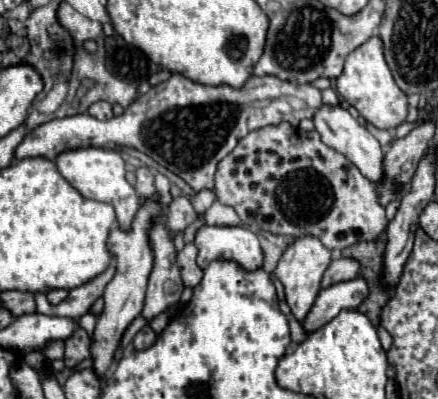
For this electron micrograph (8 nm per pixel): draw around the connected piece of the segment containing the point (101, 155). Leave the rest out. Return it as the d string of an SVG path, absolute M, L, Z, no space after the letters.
M87 146L87 148L61 152L55 158L55 164L59 166L61 176L73 188L77 188L85 198L113 204L115 214L117 214L117 222L123 230L127 230L131 226L131 220L139 208L139 196L137 196L135 188L125 180L125 160L121 158L121 154L117 154L115 150L109 150L109 148Z

